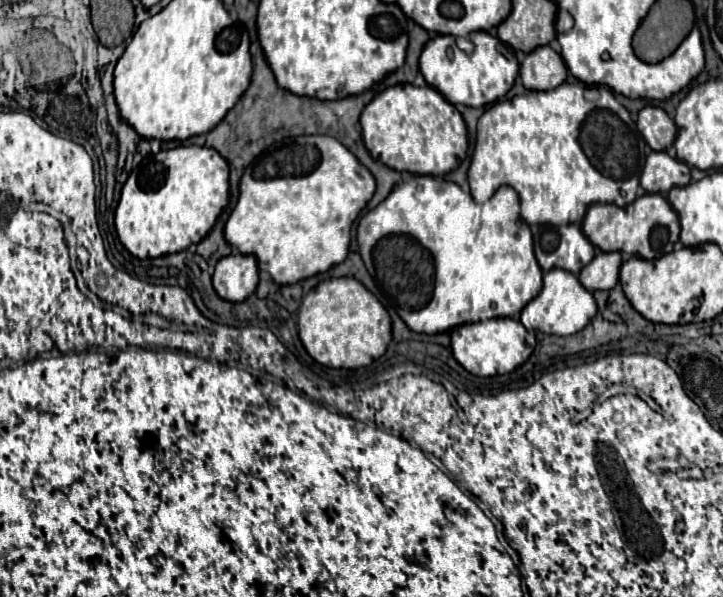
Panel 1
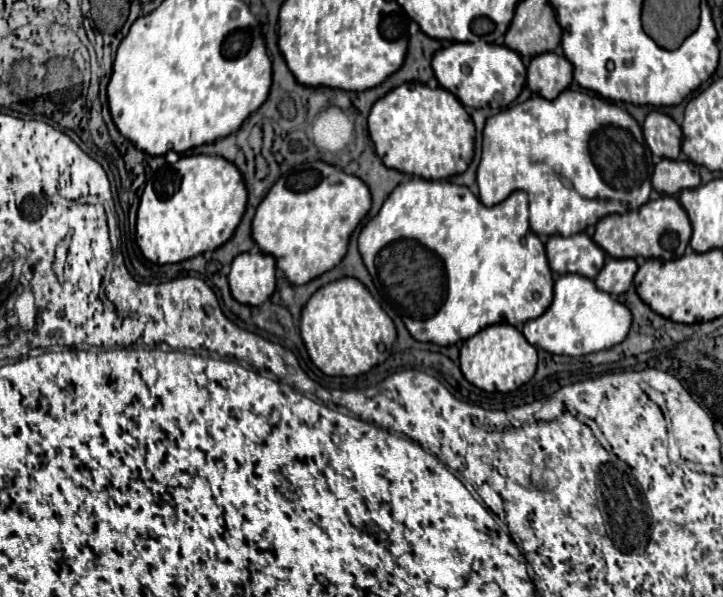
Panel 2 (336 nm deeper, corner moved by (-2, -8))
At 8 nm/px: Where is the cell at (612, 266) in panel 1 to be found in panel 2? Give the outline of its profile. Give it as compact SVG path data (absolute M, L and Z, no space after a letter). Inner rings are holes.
M608 259L608 263L602 267L594 283L600 291L606 291L610 295L620 295L628 291L628 287L632 285L636 271L638 263L634 259Z

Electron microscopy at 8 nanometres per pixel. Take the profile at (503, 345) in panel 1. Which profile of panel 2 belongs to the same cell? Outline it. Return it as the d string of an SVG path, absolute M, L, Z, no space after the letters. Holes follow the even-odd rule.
M496 323L482 329L474 337L466 339L460 349L460 369L464 377L482 391L508 393L518 389L536 373L536 361L536 349L524 339L524 335L516 327L508 323Z

